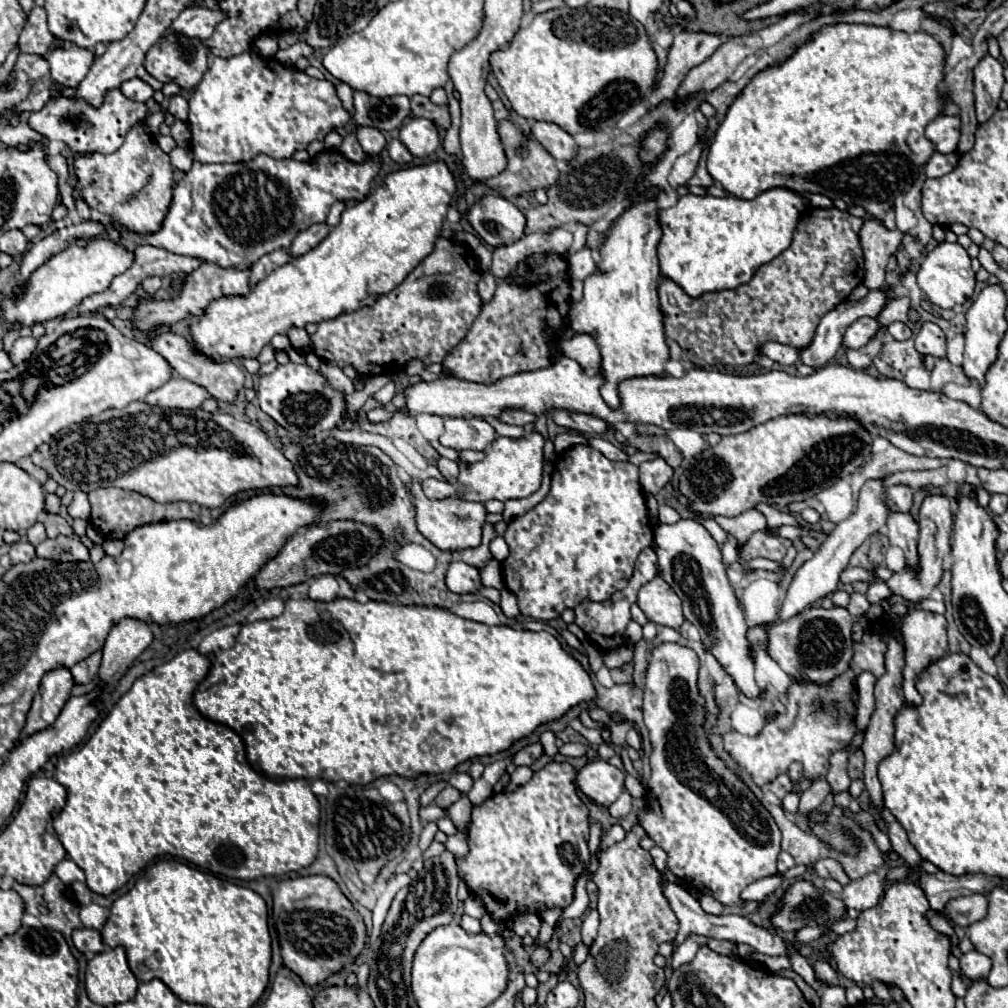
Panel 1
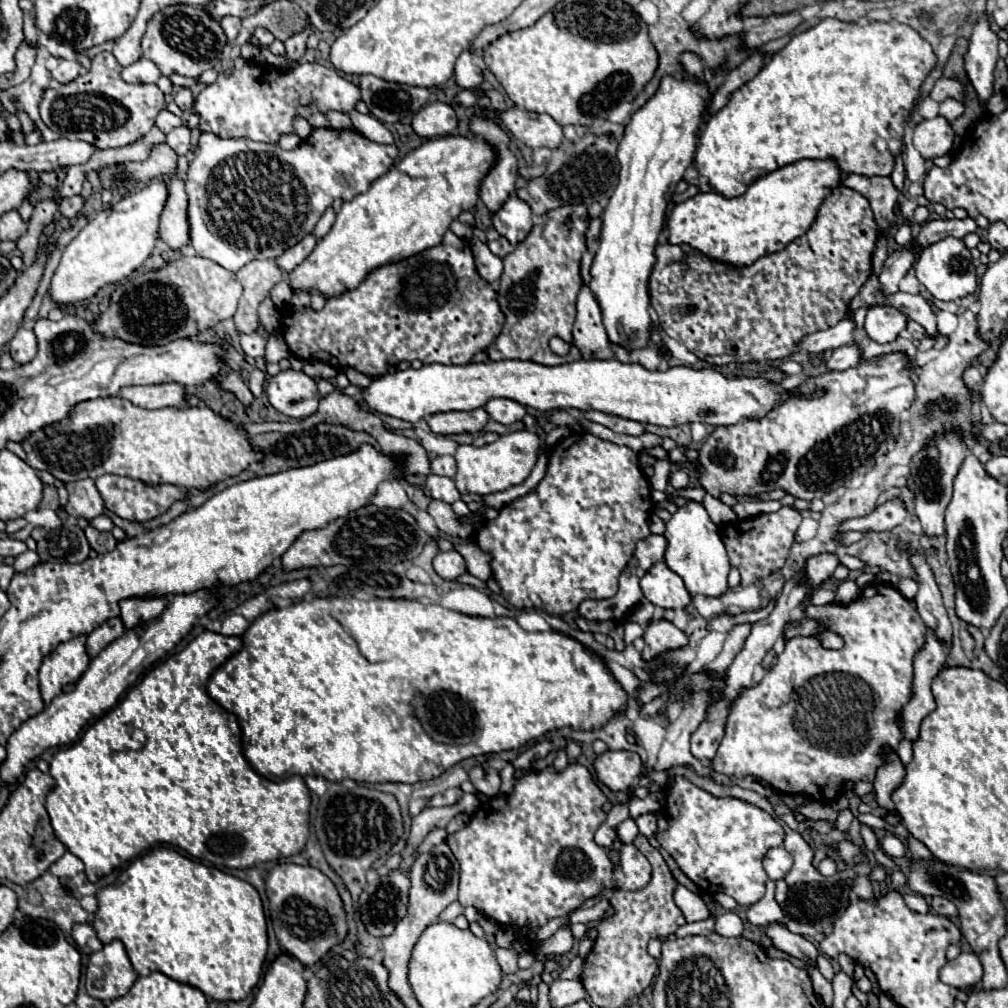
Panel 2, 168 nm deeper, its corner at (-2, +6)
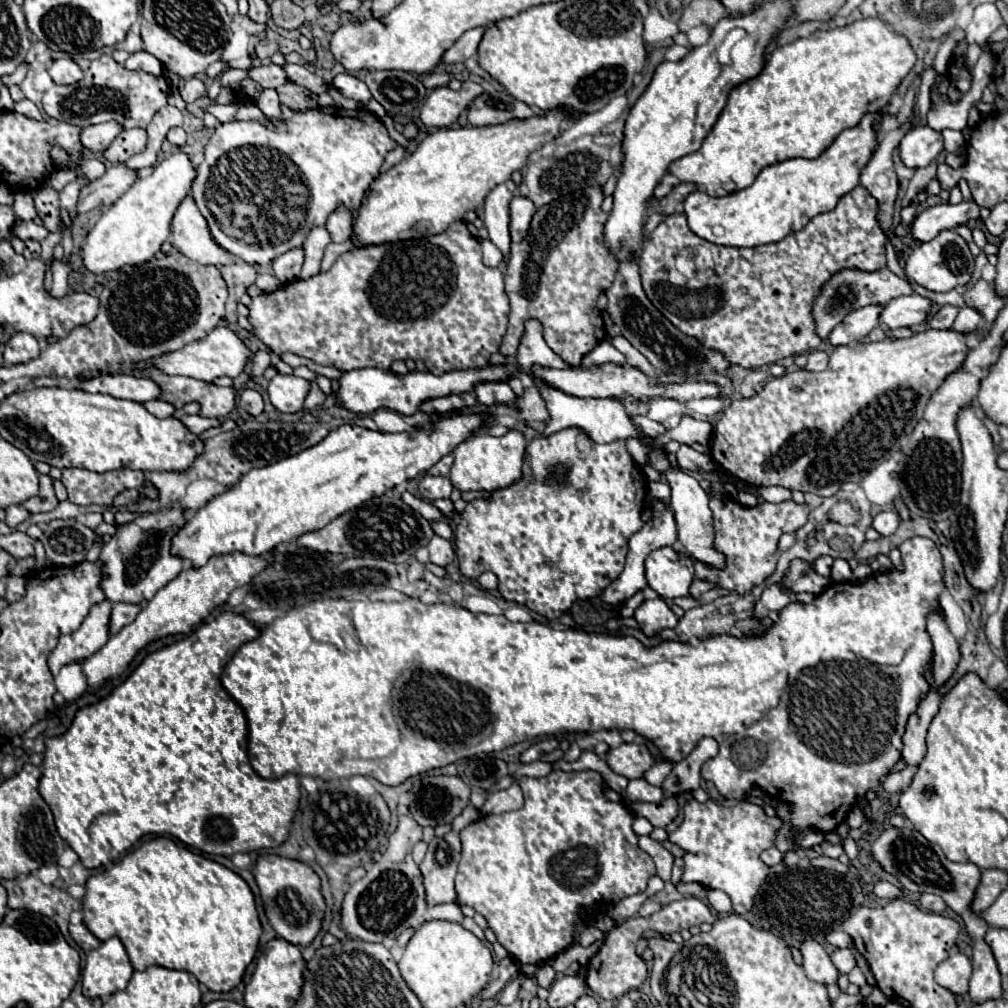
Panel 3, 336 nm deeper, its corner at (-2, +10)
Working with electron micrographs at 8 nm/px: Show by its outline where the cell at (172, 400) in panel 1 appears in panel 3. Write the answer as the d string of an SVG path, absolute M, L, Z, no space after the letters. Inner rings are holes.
M94 375L90 379L80 379L78 387L88 393L106 393L136 403L146 403L160 395L160 387L152 379L134 375Z

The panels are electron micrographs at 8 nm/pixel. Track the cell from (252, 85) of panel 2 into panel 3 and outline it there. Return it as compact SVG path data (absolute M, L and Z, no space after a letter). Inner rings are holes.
M336 75L334 81L332 81L332 85L334 85L342 95L358 101L360 105L366 105L366 103L372 99L370 89L366 87L366 83L360 81L358 77L354 77L354 75Z

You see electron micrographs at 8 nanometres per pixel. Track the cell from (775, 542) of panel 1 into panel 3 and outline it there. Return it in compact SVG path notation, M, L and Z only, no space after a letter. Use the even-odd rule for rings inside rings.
M724 493L710 495L710 509L712 509L712 525L714 525L714 549L724 555L726 565L724 569L706 567L706 563L694 561L694 573L698 579L710 581L722 589L736 591L740 595L750 593L752 587L764 583L774 573L776 567L776 545L782 533L794 533L808 521L808 505L782 501L782 503L766 503L760 501L754 507L744 507L738 501L730 499Z

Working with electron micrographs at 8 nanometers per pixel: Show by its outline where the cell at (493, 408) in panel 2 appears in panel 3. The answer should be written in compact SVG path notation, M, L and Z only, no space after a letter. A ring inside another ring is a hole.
M486 381L486 383L478 383L472 393L476 395L476 399L482 405L494 405L494 403L512 403L516 399L514 391L510 389L510 385L506 381Z

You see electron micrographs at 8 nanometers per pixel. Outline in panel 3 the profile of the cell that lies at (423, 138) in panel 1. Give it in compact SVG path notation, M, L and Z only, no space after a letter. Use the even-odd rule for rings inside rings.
M472 81L462 83L460 91L452 91L450 87L436 87L428 95L420 111L420 119L424 121L424 125L450 127L452 123L456 123L464 107L468 107L468 103L476 99L480 93L484 93L484 89Z

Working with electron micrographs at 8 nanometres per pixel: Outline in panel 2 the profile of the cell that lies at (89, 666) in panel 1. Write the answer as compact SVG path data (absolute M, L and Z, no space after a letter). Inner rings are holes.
M116 617L116 619L108 619L104 625L100 625L98 629L94 629L88 639L86 639L86 651L88 651L88 657L94 659L106 645L110 645L112 641L116 641L118 637L124 635L124 625L122 621Z

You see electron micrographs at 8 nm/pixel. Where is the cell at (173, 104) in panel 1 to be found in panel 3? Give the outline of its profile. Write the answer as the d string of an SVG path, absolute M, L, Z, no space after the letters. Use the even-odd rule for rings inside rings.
M198 77L186 79L180 85L180 93L182 93L182 99L186 103L194 103L196 99L200 99L206 93L206 83L202 79L198 79Z

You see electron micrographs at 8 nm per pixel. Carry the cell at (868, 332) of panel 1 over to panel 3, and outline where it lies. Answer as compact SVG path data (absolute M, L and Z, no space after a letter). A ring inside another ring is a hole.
M912 293L906 297L896 297L884 305L880 323L884 323L890 329L916 327L926 321L930 309L932 309L932 301L918 293Z

